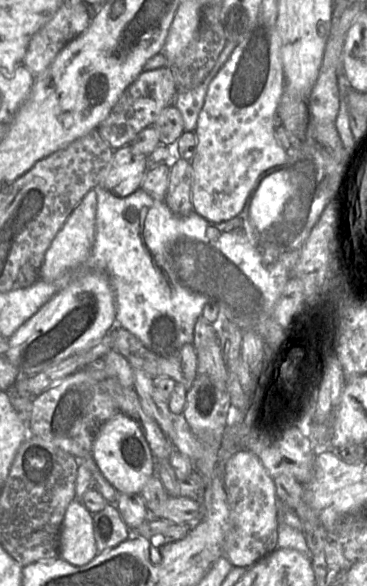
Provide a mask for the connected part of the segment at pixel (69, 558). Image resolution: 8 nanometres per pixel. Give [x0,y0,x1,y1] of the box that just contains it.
[59,499,99,566]

